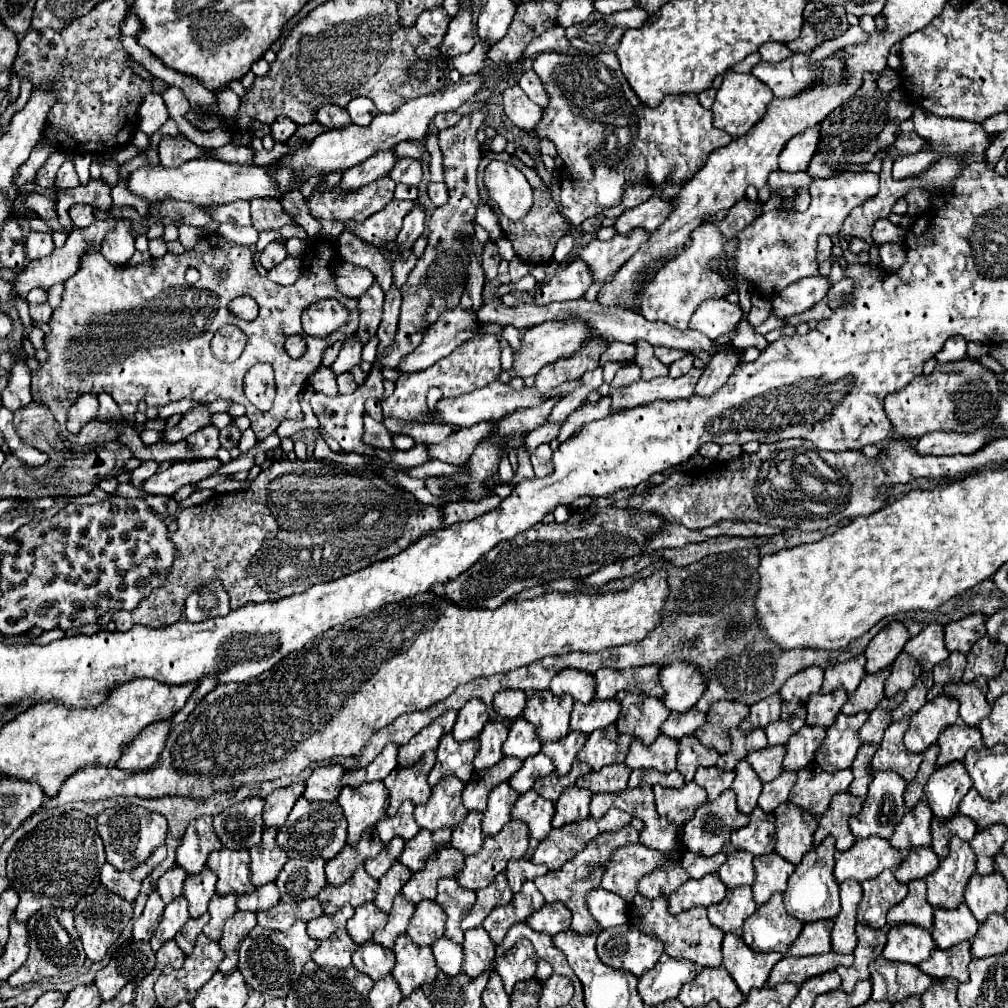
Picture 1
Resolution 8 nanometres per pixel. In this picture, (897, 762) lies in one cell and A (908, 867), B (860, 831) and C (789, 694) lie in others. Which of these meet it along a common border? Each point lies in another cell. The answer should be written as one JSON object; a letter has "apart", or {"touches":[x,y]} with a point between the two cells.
{"A":"apart","B":{"touches":[895,772]},"C":"apart"}

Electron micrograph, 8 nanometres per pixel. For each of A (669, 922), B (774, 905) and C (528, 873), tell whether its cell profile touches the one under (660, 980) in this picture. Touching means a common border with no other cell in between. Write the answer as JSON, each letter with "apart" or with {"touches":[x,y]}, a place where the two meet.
{"A":{"touches":[680,957]},"B":"apart","C":"apart"}

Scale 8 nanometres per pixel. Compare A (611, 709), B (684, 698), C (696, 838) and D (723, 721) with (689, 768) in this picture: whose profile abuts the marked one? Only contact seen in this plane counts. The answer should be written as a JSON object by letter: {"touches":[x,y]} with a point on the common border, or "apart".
{"A":"apart","B":"apart","C":"apart","D":{"touches":[705,745]}}

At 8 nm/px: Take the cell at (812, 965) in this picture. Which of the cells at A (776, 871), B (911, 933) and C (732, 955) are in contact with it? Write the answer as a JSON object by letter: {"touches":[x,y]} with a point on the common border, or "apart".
{"A":"apart","B":"apart","C":{"touches":[771,970]}}

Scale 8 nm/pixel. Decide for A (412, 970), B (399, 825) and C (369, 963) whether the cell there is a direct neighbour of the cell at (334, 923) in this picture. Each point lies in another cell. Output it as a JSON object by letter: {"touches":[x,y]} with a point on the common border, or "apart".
{"A":"apart","B":"apart","C":"apart"}

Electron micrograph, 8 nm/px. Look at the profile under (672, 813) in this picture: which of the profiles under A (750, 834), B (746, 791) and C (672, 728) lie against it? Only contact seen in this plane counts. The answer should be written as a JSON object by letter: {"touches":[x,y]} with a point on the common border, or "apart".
{"A":"apart","B":"apart","C":"apart"}

